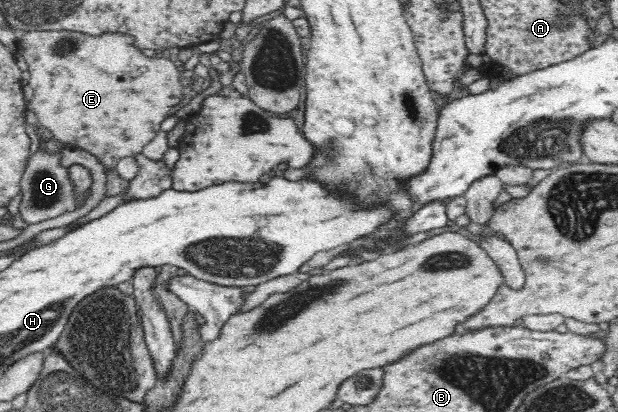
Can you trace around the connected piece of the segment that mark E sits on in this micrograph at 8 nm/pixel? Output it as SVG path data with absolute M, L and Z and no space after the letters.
M31 30L20 33L19 52L30 72L29 86L34 91L26 108L34 111L39 125L65 146L88 150L108 170L116 169L121 158L141 154L162 130L163 120L182 98L182 87L173 61L165 54L148 57L136 47L130 34L90 35L73 30Z

